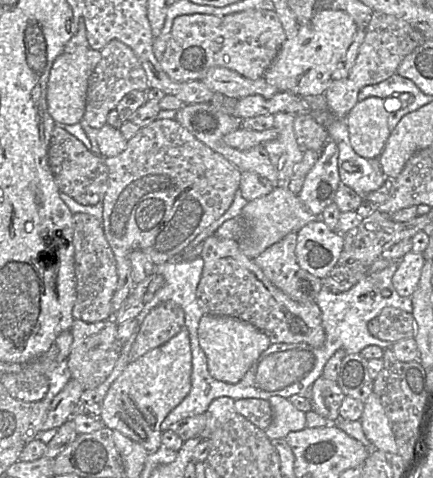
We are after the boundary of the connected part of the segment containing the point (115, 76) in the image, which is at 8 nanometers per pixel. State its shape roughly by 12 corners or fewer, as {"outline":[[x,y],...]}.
{"outline":[[112,40],[88,79],[95,129],[131,91],[149,88],[130,47]]}

